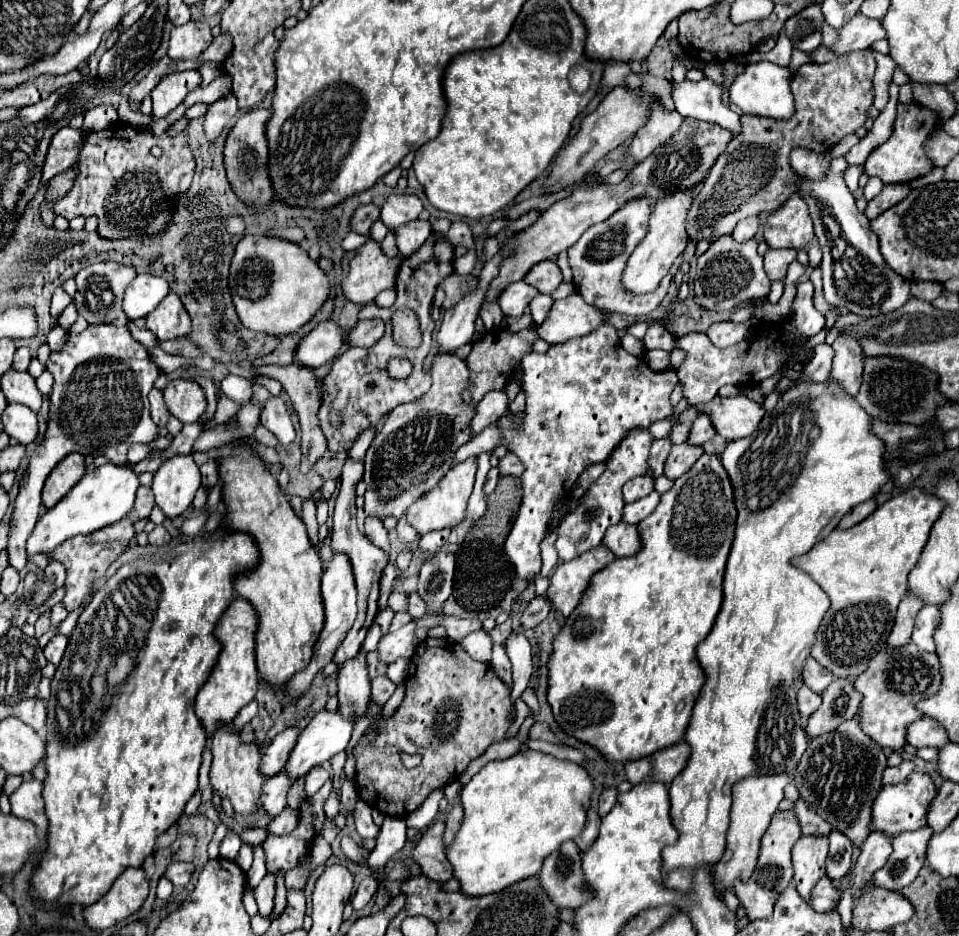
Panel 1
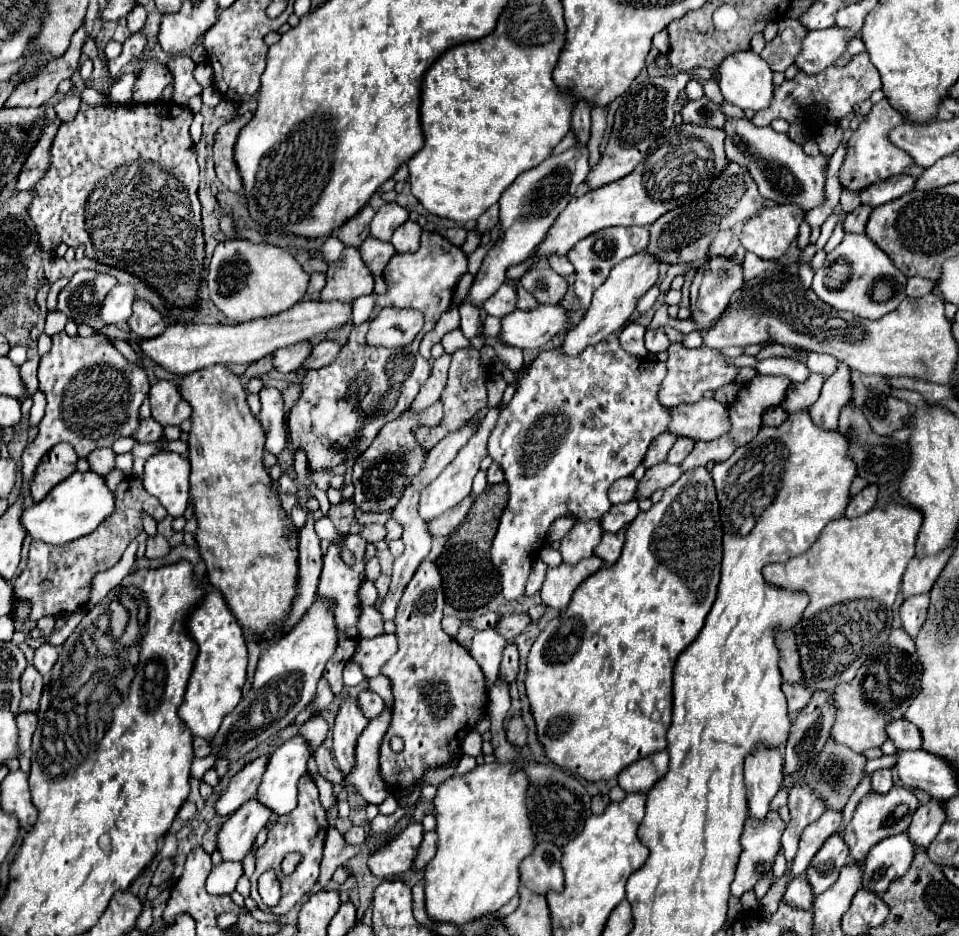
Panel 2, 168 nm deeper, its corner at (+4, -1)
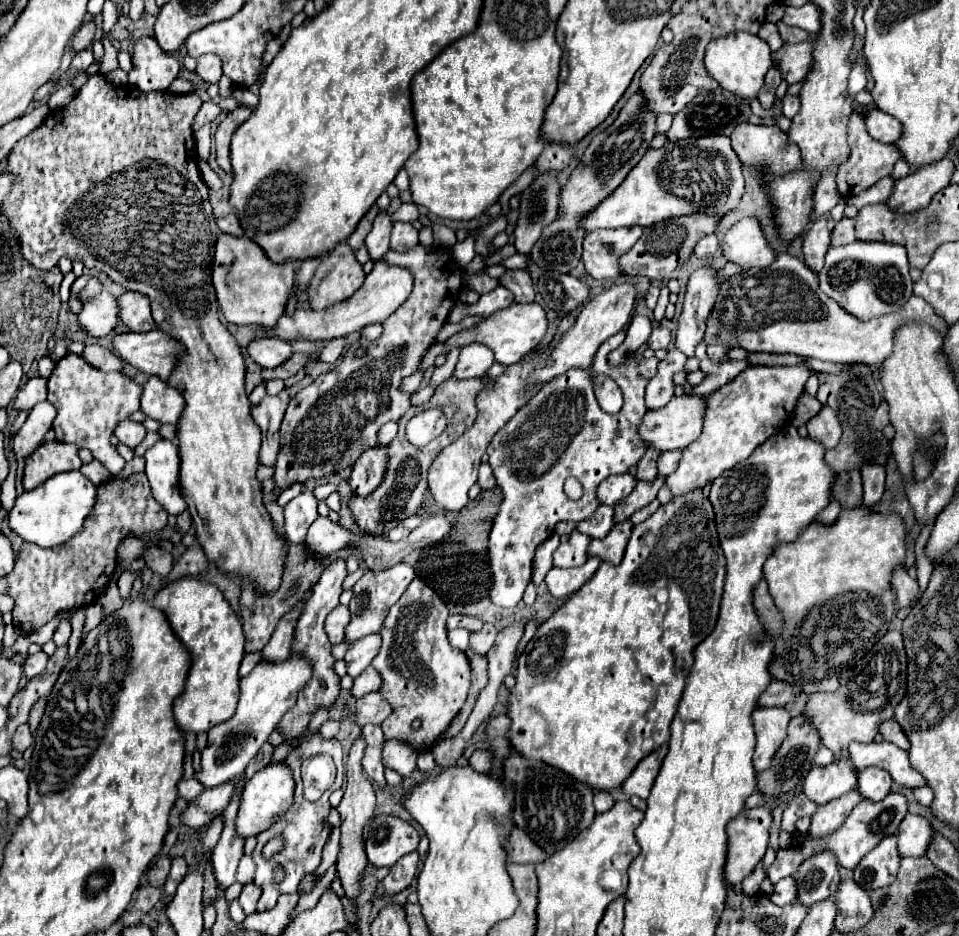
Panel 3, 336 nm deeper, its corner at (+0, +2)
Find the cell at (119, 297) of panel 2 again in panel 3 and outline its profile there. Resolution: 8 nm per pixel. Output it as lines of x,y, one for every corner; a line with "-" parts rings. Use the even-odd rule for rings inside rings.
100,292
100,296
94,296
84,304
82,312
78,314
80,326
96,338
104,338
110,334
118,322
120,306
116,304
116,296
110,292

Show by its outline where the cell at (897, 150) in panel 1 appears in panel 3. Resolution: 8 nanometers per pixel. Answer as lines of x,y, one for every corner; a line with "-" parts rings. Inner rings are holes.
852,112
848,122
848,146
850,146
850,160
844,166
840,166
836,176
838,192
844,198
860,194
862,190
868,190
870,186
874,186
880,178
890,176
894,170
894,164
900,160
900,150
896,148
896,144
882,144
872,136
868,136
864,118
858,112

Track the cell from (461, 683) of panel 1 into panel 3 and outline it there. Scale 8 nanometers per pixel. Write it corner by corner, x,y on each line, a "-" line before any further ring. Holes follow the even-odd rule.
416,578
390,608
380,630
382,648
372,662
382,676
380,694
392,704
392,716
382,722
384,736
388,740
400,738
418,752
428,752
438,744
438,738
464,706
472,686
470,662
464,652
450,646
446,618
448,608
442,598
422,578
-
414,720
422,720
422,728
416,732
410,728

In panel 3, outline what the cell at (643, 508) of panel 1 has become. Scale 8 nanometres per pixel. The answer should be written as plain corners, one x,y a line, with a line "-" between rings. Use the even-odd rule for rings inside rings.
602,504
602,508
598,508
592,516
588,516
584,522
580,522
576,530
588,534
590,538
604,538
614,524
616,524
614,506

